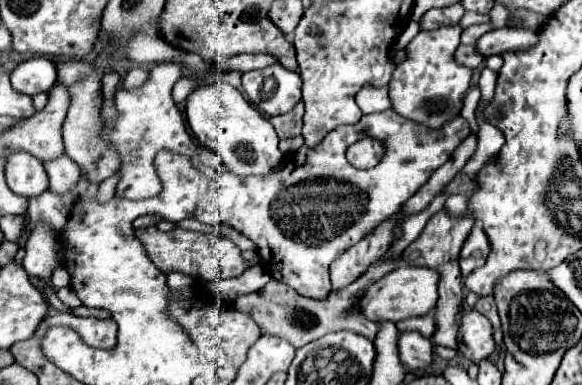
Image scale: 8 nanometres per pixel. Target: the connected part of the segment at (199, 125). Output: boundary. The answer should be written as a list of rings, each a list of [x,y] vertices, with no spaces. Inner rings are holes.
[[[216,81],[194,89],[186,99],[186,119],[198,141],[214,149],[226,171],[234,175],[268,175],[278,169],[284,153],[278,149],[278,135],[272,123],[252,107],[230,83]]]

